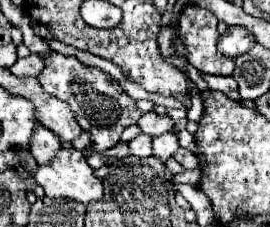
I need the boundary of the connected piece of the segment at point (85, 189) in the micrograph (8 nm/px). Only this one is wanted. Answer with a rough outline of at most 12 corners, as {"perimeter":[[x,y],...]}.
{"perimeter":[[63,147],[33,179],[47,197],[85,205],[101,181],[77,149]]}

